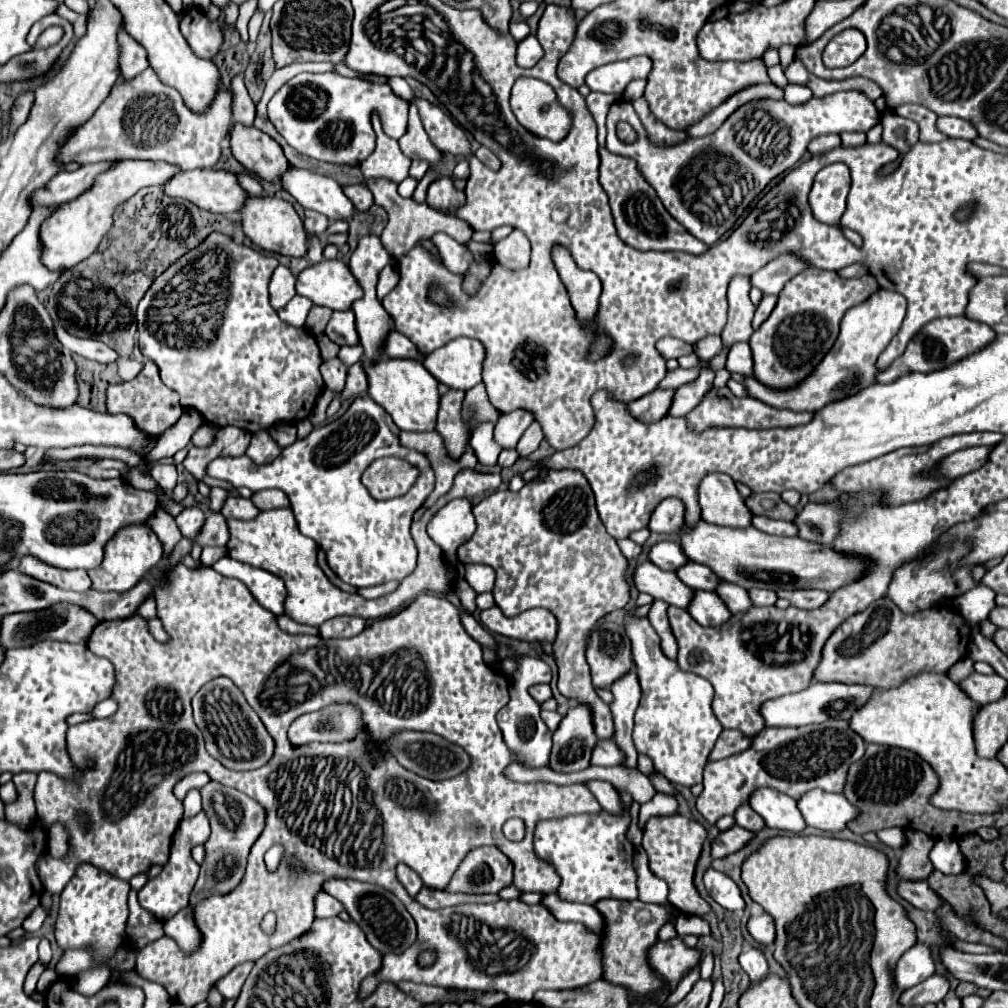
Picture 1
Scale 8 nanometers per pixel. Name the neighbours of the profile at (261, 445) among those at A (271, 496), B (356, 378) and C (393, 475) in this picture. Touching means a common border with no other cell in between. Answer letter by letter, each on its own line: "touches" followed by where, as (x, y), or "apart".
A: apart
B: apart
C: apart

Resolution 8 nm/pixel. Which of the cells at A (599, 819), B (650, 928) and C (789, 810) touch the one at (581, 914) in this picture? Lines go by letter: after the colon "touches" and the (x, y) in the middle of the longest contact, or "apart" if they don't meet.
A: touches (572, 900)
B: touches (601, 917)
C: apart

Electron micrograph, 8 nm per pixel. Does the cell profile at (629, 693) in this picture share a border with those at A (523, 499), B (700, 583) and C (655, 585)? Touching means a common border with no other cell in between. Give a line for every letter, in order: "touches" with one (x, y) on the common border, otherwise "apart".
A: touches (612, 720)
B: apart
C: apart

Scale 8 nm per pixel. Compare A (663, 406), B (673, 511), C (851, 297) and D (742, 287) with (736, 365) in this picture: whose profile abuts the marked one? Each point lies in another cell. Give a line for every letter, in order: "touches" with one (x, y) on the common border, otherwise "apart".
A: apart
B: apart
C: touches (752, 357)
D: touches (729, 348)

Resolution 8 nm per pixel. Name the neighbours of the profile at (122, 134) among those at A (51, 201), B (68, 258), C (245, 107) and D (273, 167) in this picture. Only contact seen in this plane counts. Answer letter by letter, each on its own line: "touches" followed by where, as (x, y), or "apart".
A: touches (96, 162)
B: touches (149, 160)
C: touches (232, 103)
D: touches (229, 130)

